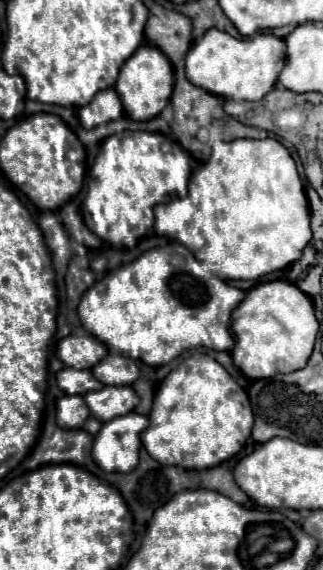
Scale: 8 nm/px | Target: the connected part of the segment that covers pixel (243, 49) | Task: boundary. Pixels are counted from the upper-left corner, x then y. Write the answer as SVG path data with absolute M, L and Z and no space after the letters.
M207 30L186 55L185 71L195 86L215 96L231 100L261 100L275 86L285 57L285 42L273 34L259 32L248 38L237 39L221 30Z

